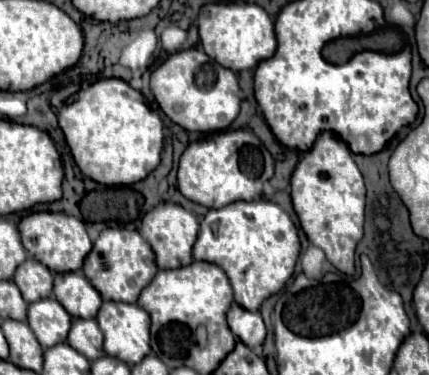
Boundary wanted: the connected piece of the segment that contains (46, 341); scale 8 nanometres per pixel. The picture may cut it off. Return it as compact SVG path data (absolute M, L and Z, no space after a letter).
M55 297L35 301L27 309L27 323L43 349L67 341L71 317Z

